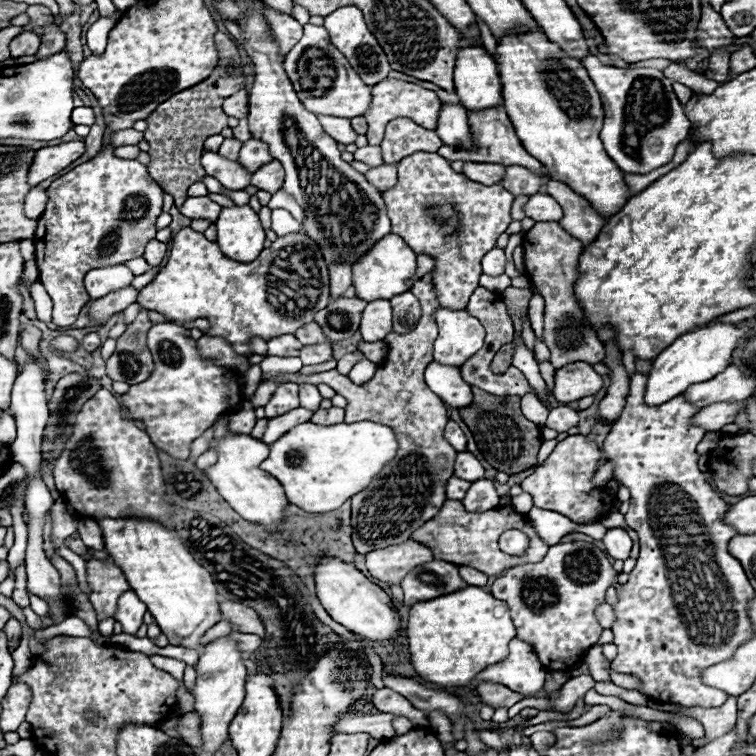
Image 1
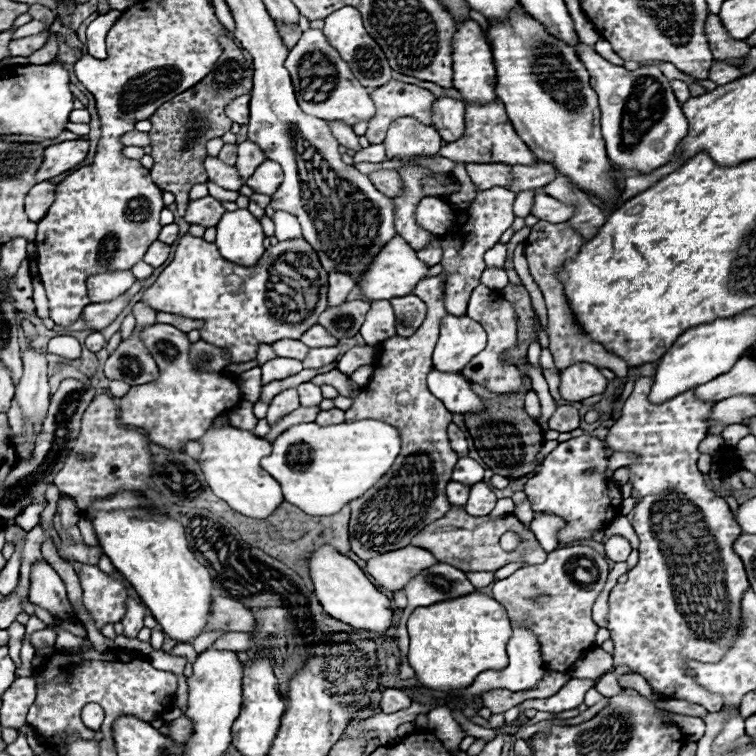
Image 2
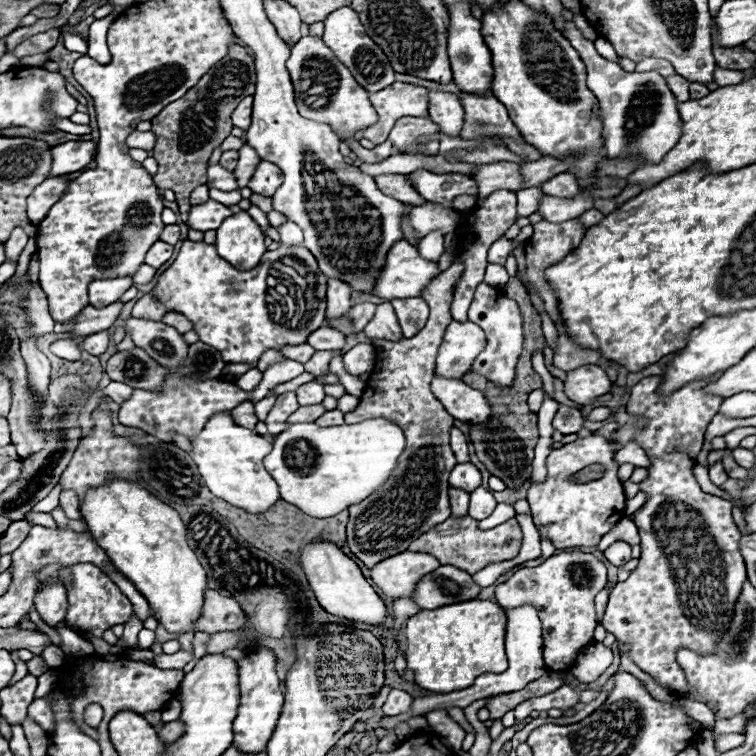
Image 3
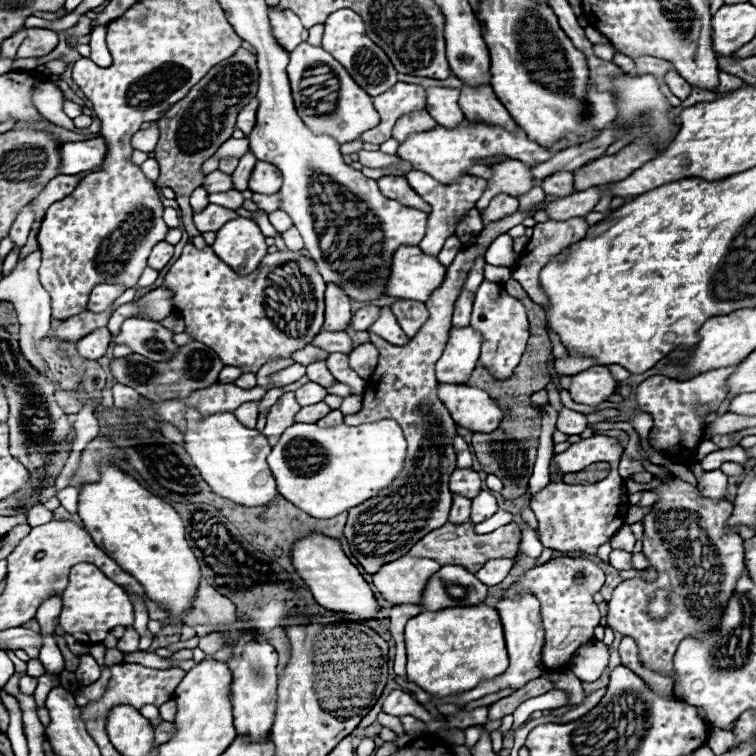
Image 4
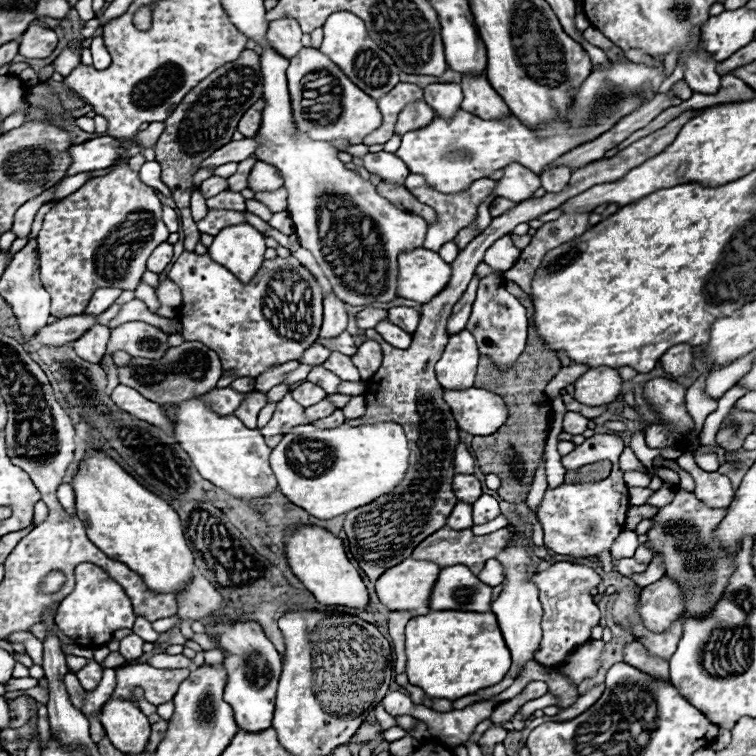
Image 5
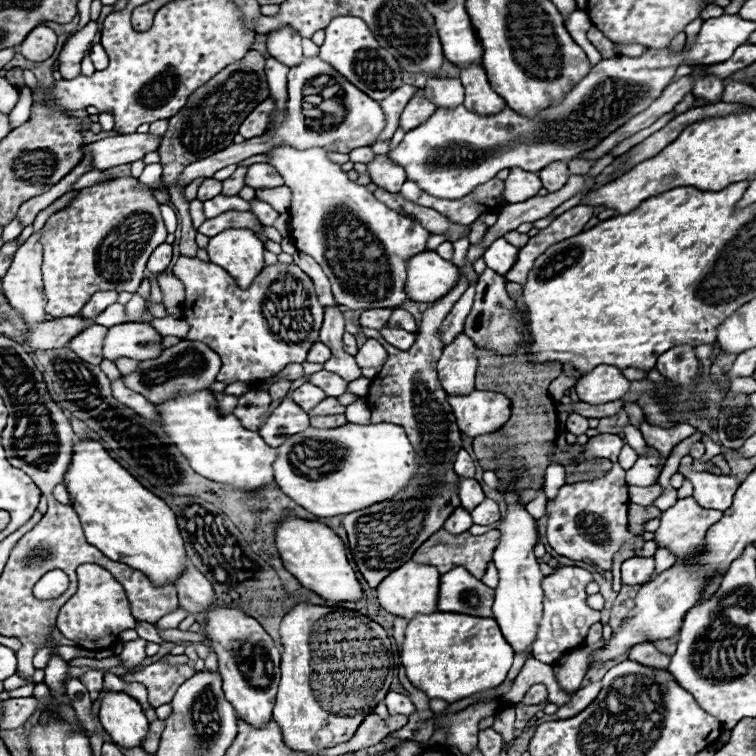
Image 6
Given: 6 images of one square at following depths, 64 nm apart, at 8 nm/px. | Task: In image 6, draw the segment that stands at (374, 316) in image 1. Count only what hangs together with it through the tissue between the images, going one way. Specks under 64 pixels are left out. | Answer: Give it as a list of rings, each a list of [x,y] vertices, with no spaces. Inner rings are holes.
[[[382,326],[380,334],[382,334],[390,344],[394,344],[394,348],[398,348],[398,350],[410,348],[410,344],[414,344],[414,340],[416,340],[416,334],[414,334],[414,332],[406,332],[406,330],[402,330],[402,328]]]

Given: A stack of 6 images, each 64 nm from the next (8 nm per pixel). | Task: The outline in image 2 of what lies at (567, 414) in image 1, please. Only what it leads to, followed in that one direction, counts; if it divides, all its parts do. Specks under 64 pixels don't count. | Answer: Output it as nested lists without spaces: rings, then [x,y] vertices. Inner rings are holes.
[[[558,406],[548,420],[548,426],[558,432],[572,432],[578,428],[578,424],[580,424],[580,414],[574,406]]]

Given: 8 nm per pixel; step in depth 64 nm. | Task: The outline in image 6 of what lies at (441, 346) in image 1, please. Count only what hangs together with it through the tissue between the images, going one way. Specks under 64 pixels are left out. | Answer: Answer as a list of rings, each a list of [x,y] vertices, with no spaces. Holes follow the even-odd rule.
[[[458,334],[438,360],[438,378],[448,394],[466,394],[474,390],[474,374],[478,368],[476,348],[472,338]]]

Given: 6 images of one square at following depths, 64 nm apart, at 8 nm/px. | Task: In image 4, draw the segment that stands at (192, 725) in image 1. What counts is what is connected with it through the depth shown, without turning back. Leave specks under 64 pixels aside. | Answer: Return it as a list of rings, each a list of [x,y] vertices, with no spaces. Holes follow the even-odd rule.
[[[160,722],[160,726],[154,728],[154,736],[156,736],[156,744],[162,744],[166,740],[170,740],[170,736],[174,736],[174,724],[172,722]]]

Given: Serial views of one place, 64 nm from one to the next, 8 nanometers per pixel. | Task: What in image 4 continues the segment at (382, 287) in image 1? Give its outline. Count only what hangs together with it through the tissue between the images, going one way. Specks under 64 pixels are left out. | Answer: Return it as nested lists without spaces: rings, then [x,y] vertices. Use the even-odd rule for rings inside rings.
[[[400,246],[392,256],[386,296],[402,300],[428,300],[442,282],[446,268],[434,256],[426,256],[418,246]]]

